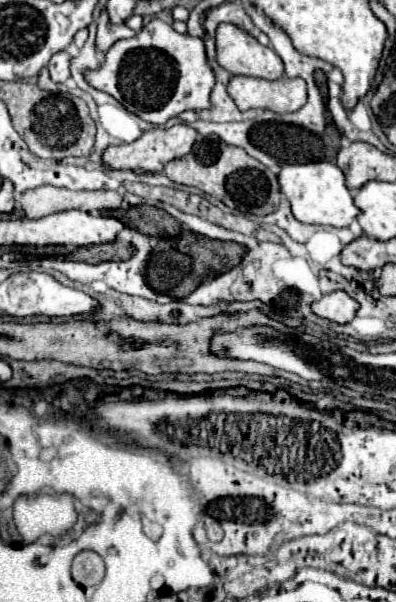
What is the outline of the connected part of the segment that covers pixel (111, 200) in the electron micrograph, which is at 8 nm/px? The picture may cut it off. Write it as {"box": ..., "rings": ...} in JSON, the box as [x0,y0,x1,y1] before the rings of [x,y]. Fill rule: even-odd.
{"box":[21,185,123,219],"rings":[[[51,185],[27,191],[21,199],[27,219],[41,219],[51,213],[79,209],[79,211],[101,211],[119,209],[123,195],[119,191],[71,191]]]}

